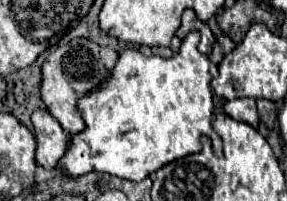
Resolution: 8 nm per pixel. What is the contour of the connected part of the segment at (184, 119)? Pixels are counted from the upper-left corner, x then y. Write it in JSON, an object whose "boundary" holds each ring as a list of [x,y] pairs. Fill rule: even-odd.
{"boundary":[[[192,30],[182,40],[180,52],[172,58],[146,56],[134,46],[126,48],[118,56],[110,80],[106,80],[98,90],[92,90],[78,102],[78,108],[86,122],[86,130],[72,136],[72,142],[64,158],[60,160],[58,168],[72,178],[98,170],[118,178],[140,182],[152,172],[160,170],[164,164],[200,152],[202,150],[200,138],[212,134],[214,104],[212,104],[210,80],[216,76],[218,68],[204,54],[198,52],[198,42],[200,42],[200,34]]]}

